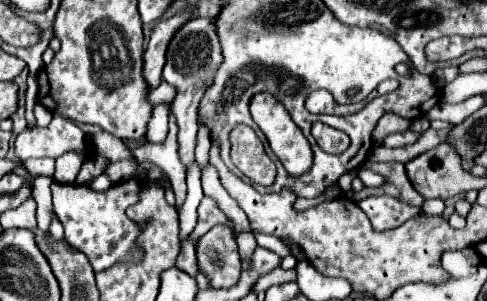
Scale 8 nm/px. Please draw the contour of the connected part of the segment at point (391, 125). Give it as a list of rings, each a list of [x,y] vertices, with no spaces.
[[[385,114],[385,116],[379,120],[379,124],[377,124],[375,132],[373,132],[375,146],[379,146],[381,140],[383,140],[385,136],[389,136],[389,134],[409,130],[411,124],[413,124],[411,120],[405,120],[405,118],[401,118],[401,116],[397,116],[397,114]]]

